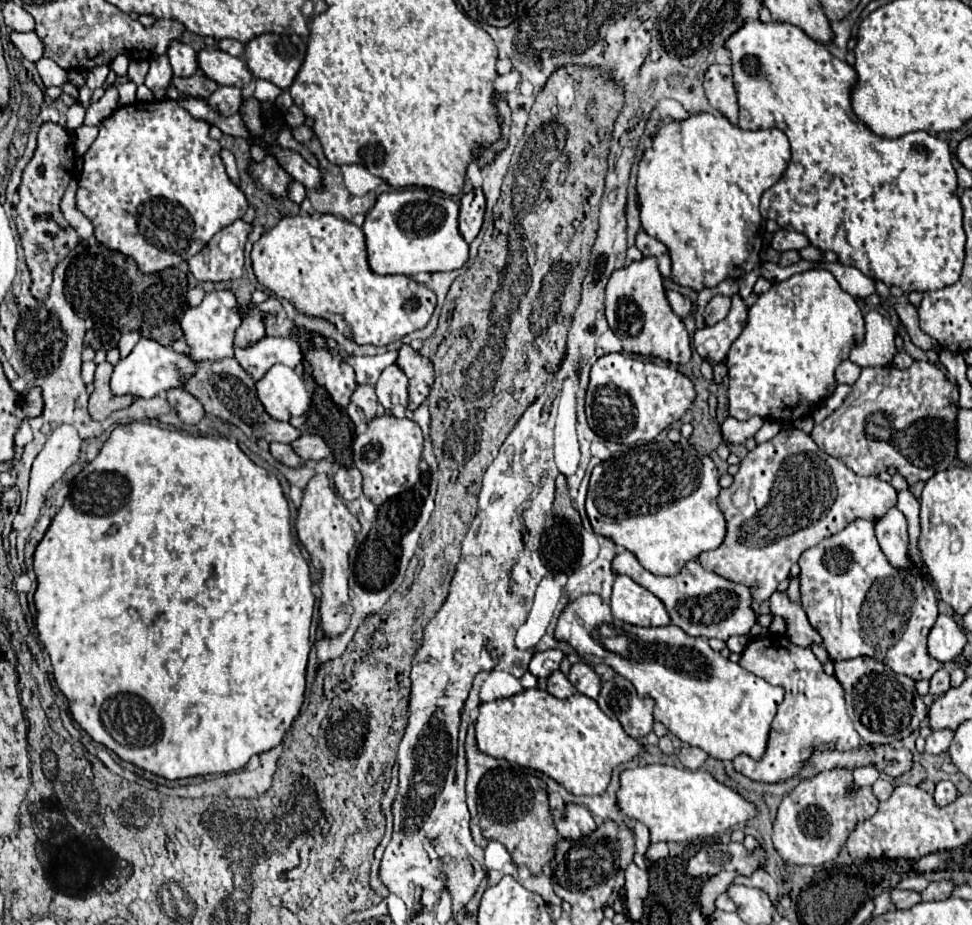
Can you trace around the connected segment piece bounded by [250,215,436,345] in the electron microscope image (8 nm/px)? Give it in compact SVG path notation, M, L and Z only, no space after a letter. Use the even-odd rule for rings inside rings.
M334 215L284 217L254 243L250 259L260 285L270 289L276 297L288 299L296 305L298 311L306 315L332 321L346 337L360 345L390 345L404 335L422 329L436 305L434 293L430 293L430 289L412 281L410 277L372 273L366 259L366 241L362 229Z

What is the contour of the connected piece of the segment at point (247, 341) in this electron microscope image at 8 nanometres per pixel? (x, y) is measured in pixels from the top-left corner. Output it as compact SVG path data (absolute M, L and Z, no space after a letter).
M260 309L248 311L248 315L242 319L242 325L236 331L236 345L238 347L250 347L266 335L262 319L264 319L264 313Z

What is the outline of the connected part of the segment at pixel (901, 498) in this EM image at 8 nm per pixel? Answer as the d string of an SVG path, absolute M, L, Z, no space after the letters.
M906 489L898 493L897 508L904 513L904 517L908 519L908 531L910 531L910 555L914 559L914 563L922 563L920 555L918 555L918 535L920 535L920 521L918 521L918 511L920 511L920 503L918 499Z

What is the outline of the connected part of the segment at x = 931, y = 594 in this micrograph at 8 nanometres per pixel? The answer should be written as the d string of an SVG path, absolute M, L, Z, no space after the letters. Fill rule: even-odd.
M854 521L840 533L820 541L818 545L806 549L800 559L800 605L804 607L810 625L822 635L824 647L832 661L854 659L854 657L874 657L878 653L878 661L886 667L894 669L894 673L902 673L912 677L914 681L930 679L940 667L940 661L934 661L926 653L926 637L938 617L938 599L930 581L924 581L916 573L894 569L874 535L872 521Z

